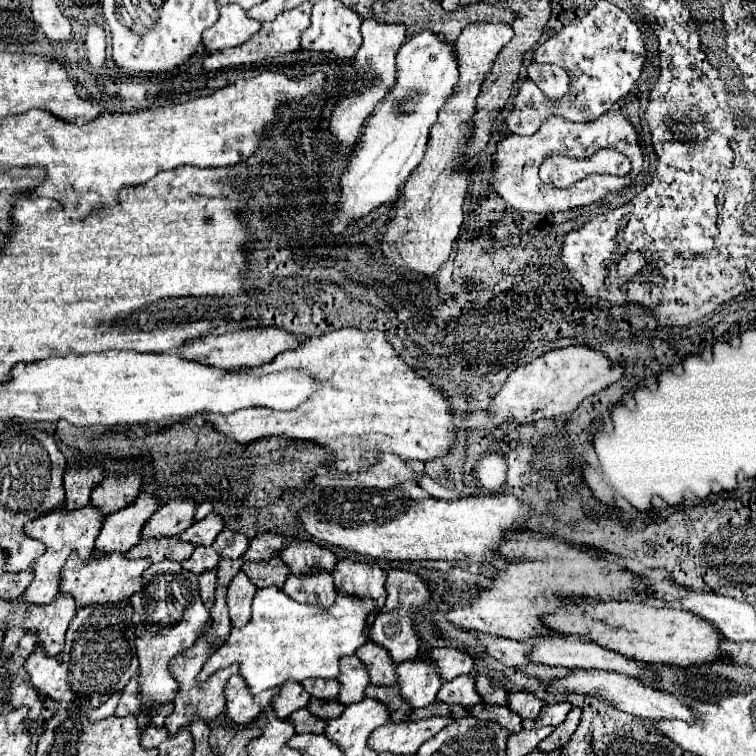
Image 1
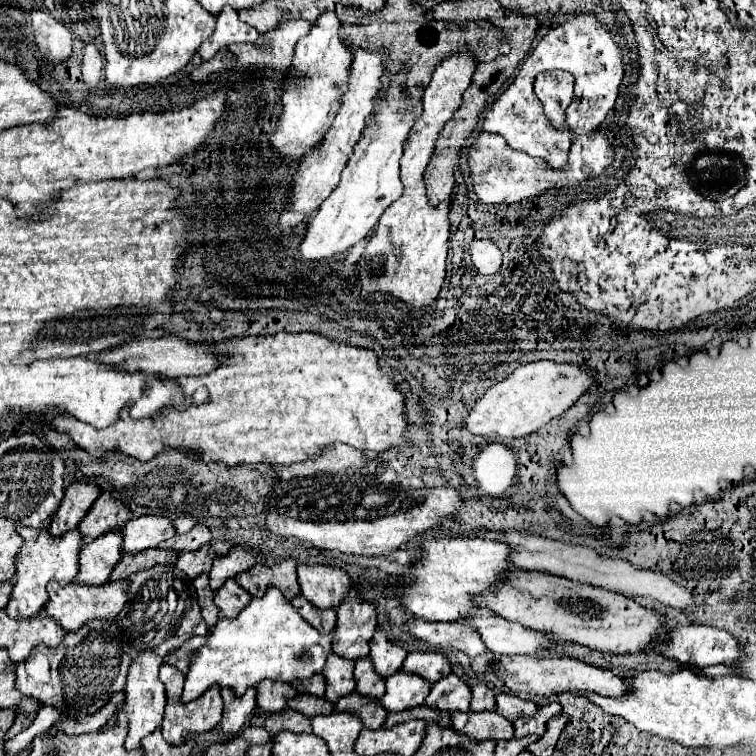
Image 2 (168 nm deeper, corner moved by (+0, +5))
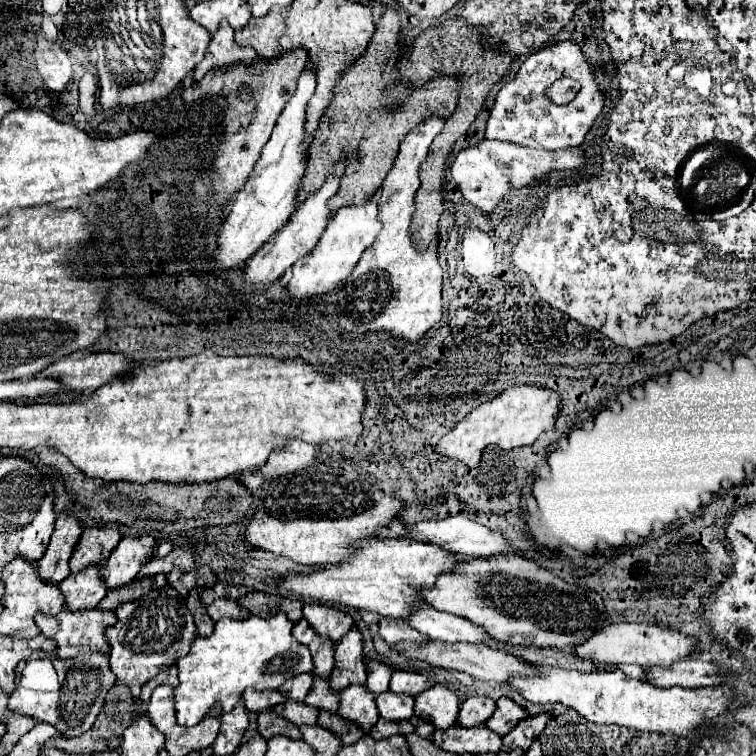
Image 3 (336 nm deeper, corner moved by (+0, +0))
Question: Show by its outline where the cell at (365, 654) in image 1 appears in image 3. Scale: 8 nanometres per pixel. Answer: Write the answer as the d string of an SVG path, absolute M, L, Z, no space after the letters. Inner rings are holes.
M349 686L349 690L345 690L345 694L341 694L339 698L337 714L357 724L365 734L369 734L379 720L379 714L375 708L375 696L369 694L365 686Z

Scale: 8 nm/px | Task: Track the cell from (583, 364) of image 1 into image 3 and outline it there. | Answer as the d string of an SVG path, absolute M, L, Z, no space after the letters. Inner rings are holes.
M511 386L497 398L477 406L471 414L467 414L461 422L457 422L455 428L449 430L439 440L435 452L459 460L469 468L477 468L479 458L487 446L499 446L501 450L531 446L545 430L553 428L559 404L561 396L555 394L553 390L541 386Z

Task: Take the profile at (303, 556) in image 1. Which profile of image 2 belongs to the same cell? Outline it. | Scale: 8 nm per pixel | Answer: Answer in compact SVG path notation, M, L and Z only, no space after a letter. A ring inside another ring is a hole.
M301 563L297 565L301 595L319 609L337 607L351 587L349 573L341 567Z

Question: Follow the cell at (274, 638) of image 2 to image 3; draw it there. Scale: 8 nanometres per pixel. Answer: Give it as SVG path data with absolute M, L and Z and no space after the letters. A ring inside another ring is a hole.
M275 614L271 618L259 618L259 616L249 616L247 620L231 620L231 618L221 618L213 634L207 638L195 638L191 644L191 650L187 656L177 660L177 670L179 670L179 686L173 692L175 700L175 712L177 712L177 724L179 726L197 726L213 708L215 704L221 706L223 712L233 710L233 706L241 700L241 692L245 688L255 688L255 690L277 690L281 682L289 680L293 674L301 672L311 672L313 670L313 660L309 654L307 646L301 646L293 634L291 634L293 622L285 618L285 614ZM297 658L295 666L289 666L291 660Z

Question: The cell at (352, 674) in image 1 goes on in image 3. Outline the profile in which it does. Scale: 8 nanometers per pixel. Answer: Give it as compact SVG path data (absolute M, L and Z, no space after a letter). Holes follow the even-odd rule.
M315 678L311 692L305 696L303 700L309 706L315 706L319 710L327 710L331 714L337 712L337 702L339 702L339 694L329 694L329 684L323 678Z

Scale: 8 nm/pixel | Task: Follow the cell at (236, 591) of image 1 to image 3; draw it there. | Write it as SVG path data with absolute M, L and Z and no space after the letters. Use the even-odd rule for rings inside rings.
M221 598L215 600L211 606L207 606L207 614L213 618L213 622L221 620L221 618L233 618L233 620L245 620L249 618L249 610L241 608L237 602L229 600L229 598Z

